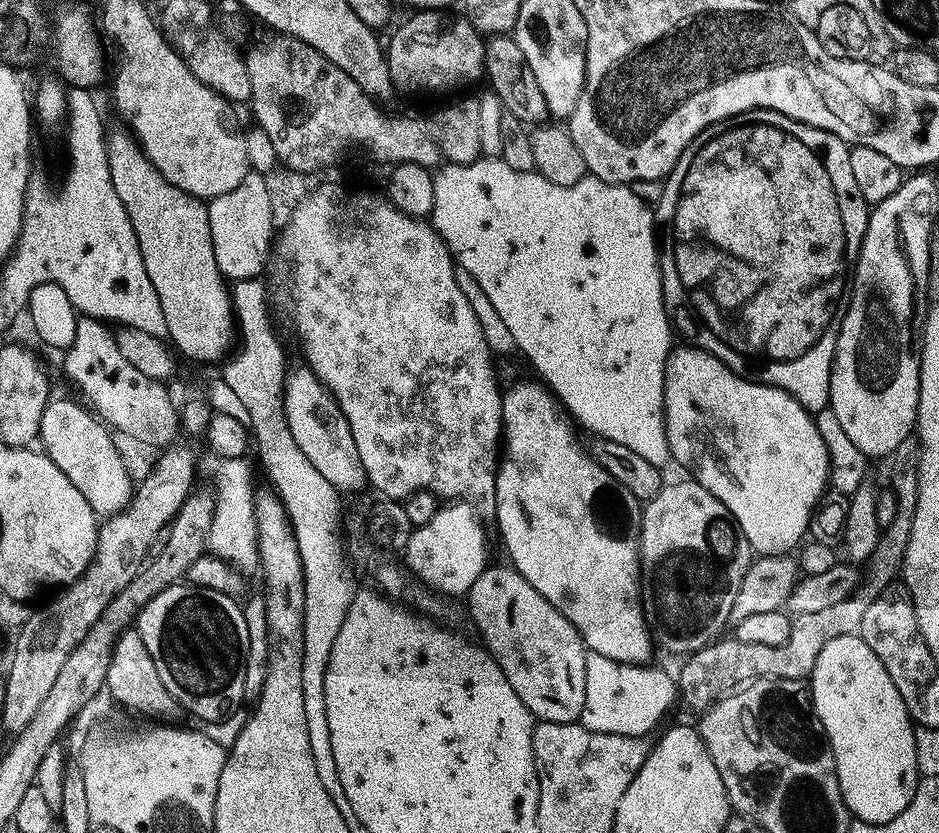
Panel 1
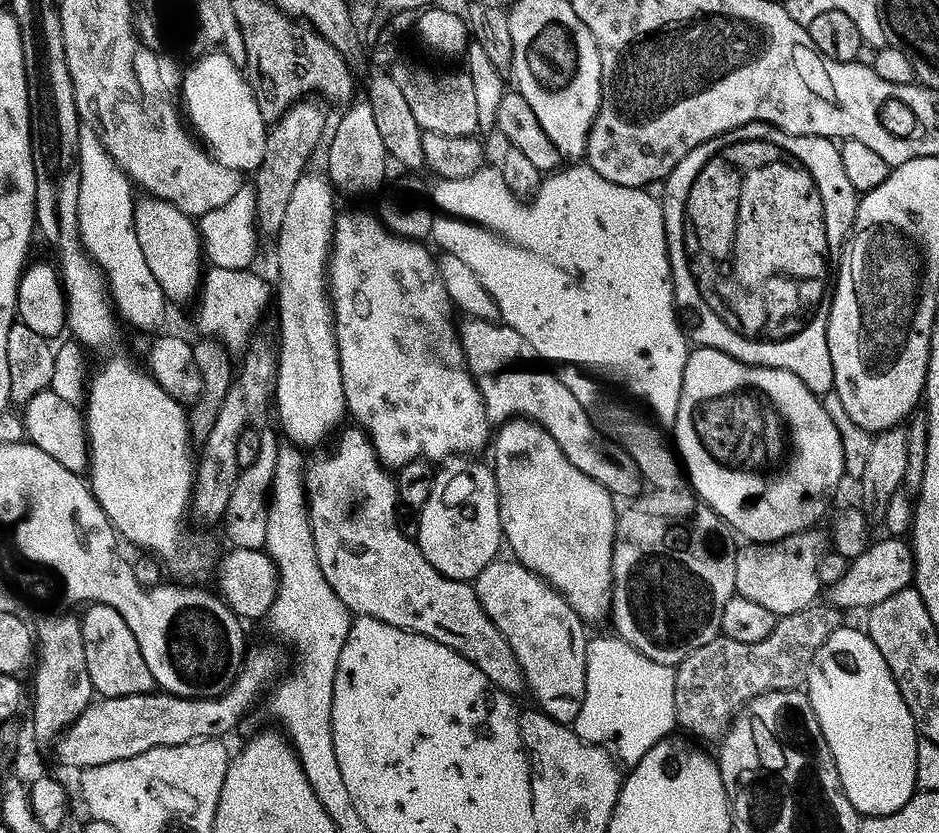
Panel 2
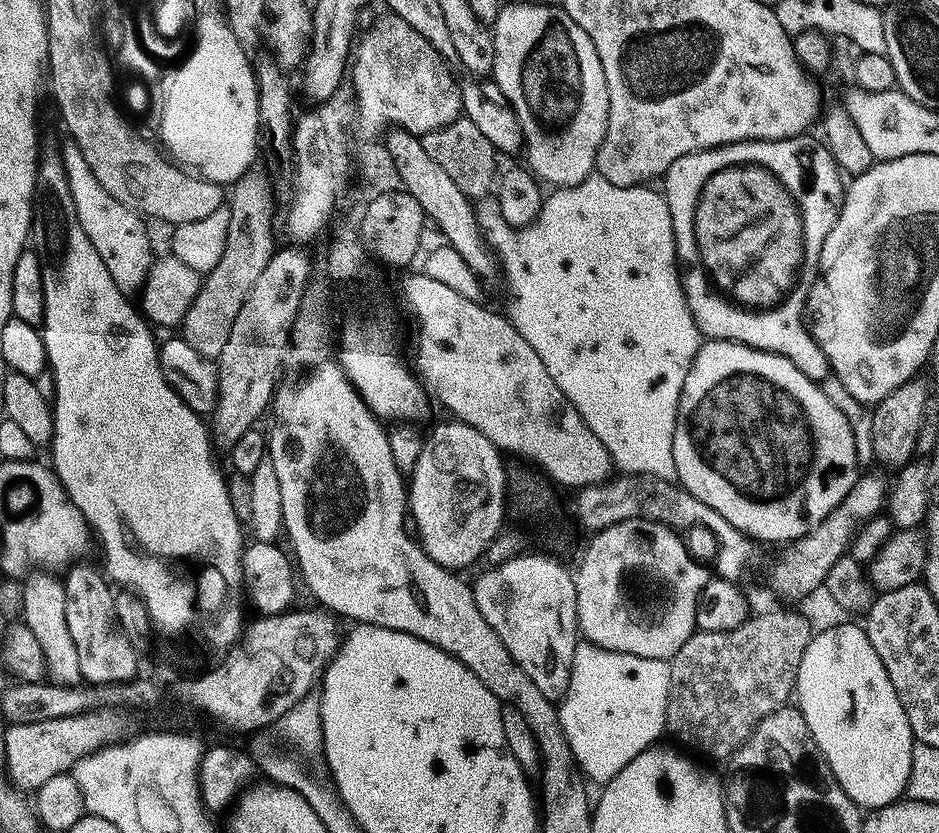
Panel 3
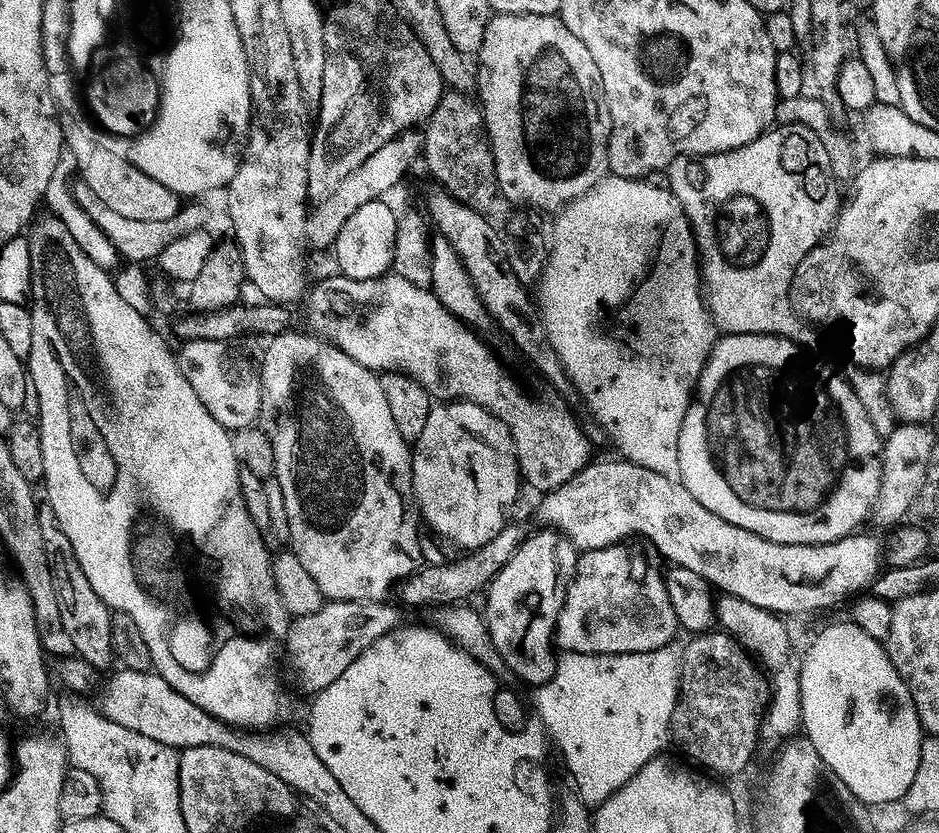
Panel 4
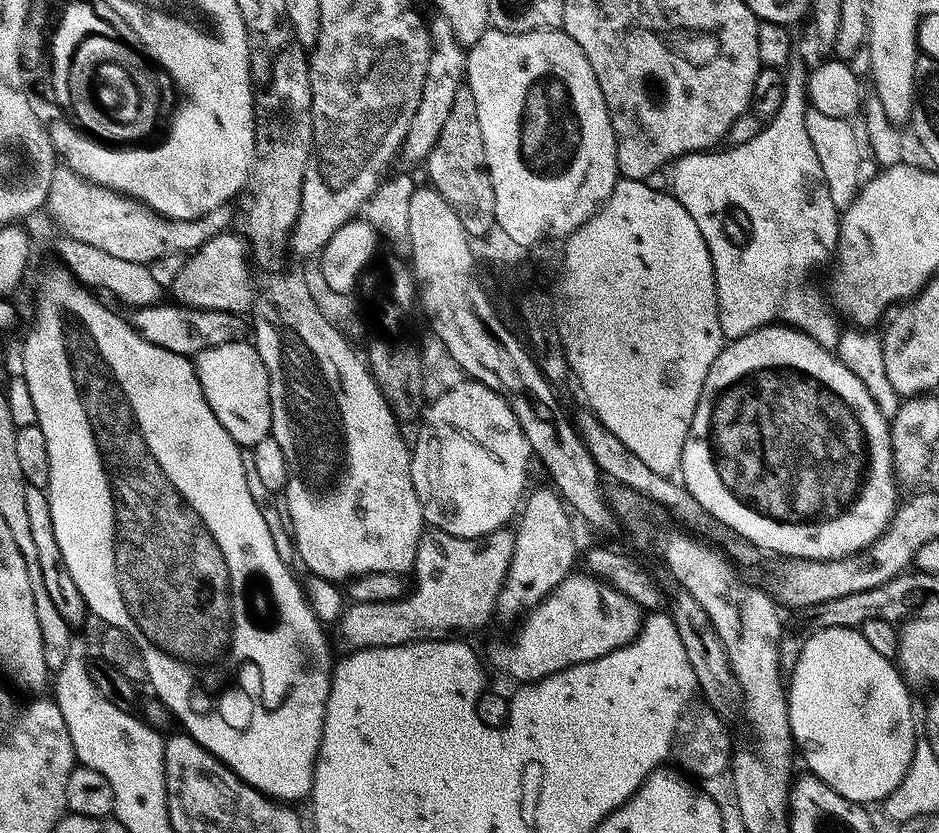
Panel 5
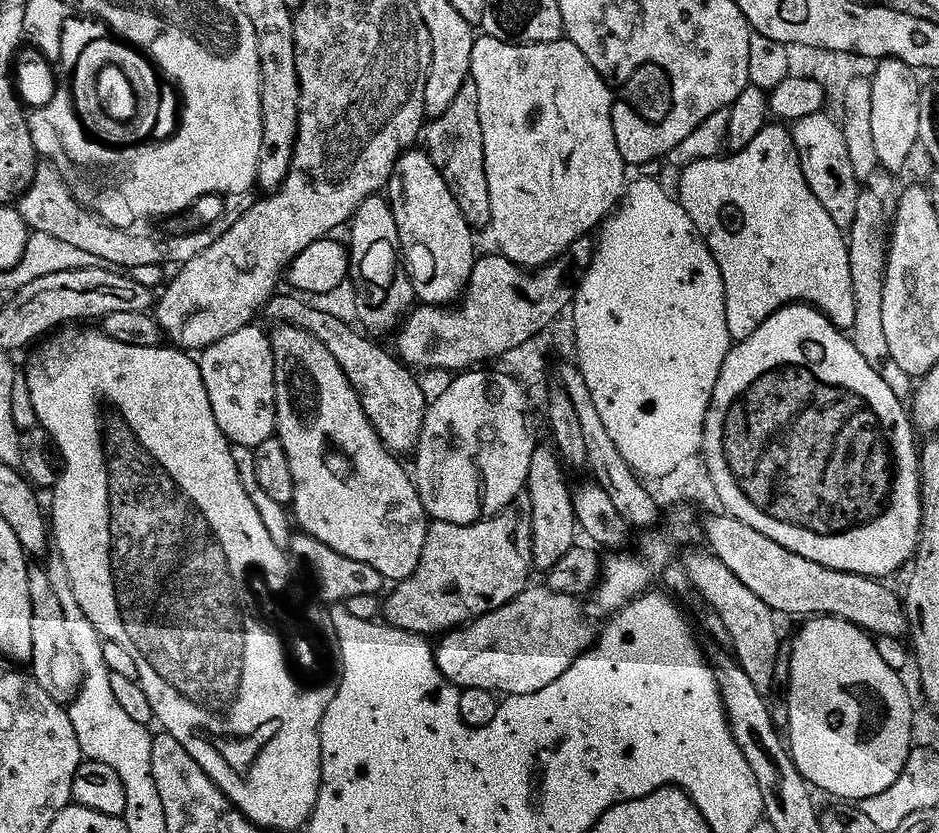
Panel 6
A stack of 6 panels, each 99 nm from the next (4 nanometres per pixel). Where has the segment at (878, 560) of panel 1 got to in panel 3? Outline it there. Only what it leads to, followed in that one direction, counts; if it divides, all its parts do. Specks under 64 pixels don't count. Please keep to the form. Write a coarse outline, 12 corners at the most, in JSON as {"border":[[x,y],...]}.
{"border":[[796,610],[693,632],[667,731],[727,761],[793,699]]}

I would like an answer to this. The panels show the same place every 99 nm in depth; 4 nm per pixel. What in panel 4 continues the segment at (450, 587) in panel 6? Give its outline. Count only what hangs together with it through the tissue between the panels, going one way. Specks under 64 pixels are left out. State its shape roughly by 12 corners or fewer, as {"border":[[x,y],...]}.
{"border":[[328,600],[287,625],[297,686],[330,686],[401,627],[378,600]]}

